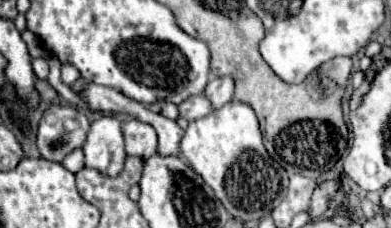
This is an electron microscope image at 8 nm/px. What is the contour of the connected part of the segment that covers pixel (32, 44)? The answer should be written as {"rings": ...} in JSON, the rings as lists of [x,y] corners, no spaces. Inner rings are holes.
{"rings":[[[29,29],[23,33],[23,41],[27,43],[27,49],[29,49],[29,55],[31,55],[31,57],[41,57],[41,55],[45,55],[45,49],[41,47],[39,37],[37,37],[35,33],[31,33]]]}

